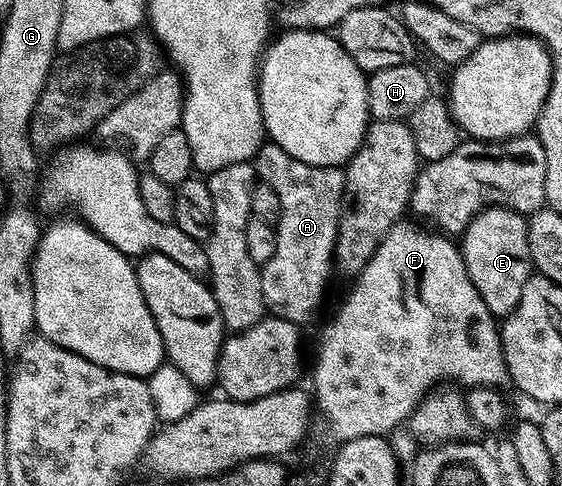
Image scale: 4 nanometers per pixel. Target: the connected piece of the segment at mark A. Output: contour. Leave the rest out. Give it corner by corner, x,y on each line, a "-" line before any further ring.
268,140
254,159
256,177
278,192
280,218
274,223
274,256
259,267
258,294
275,317
305,324
324,302
328,281
334,275
336,233
340,202
344,198
344,171
338,166
311,166

